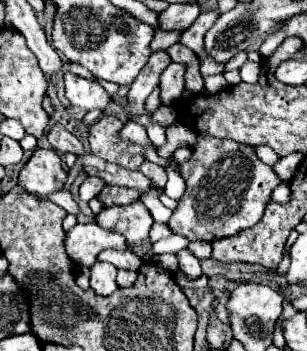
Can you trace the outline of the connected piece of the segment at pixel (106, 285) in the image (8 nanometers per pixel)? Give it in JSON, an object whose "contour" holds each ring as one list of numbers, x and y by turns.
{"contour":[[96,261,90,267,90,287,98,293,98,295,110,295,118,289,116,285,116,267]]}

